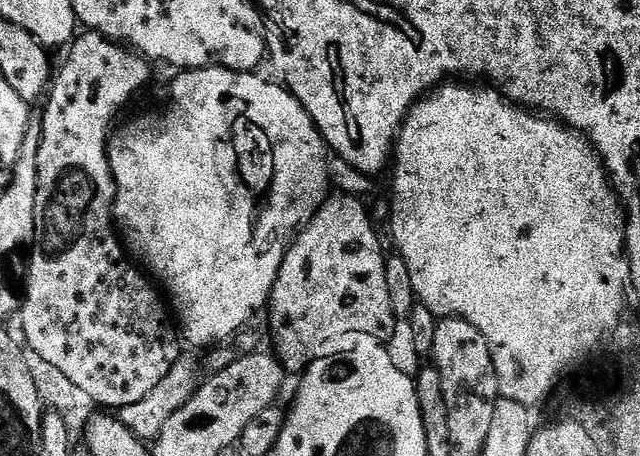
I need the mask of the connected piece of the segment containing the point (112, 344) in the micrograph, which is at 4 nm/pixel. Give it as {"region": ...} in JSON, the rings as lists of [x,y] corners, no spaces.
{"region":[[[91,32],[81,33],[71,43],[68,52],[68,63],[61,70],[59,67],[58,73],[51,83],[50,93],[47,95],[47,98],[49,97],[48,107],[43,107],[42,110],[44,115],[44,131],[42,132],[42,140],[38,148],[36,241],[30,250],[30,253],[32,253],[32,263],[28,266],[28,294],[26,290],[26,297],[22,302],[22,325],[25,328],[27,346],[38,352],[38,355],[42,356],[42,359],[46,360],[47,363],[54,364],[71,383],[82,388],[92,398],[93,403],[97,407],[112,408],[108,406],[114,406],[114,408],[121,408],[126,405],[136,404],[138,401],[142,401],[144,397],[150,395],[150,392],[157,388],[158,384],[165,379],[166,374],[170,372],[175,362],[182,357],[182,351],[180,351],[182,338],[178,333],[177,327],[174,325],[173,319],[170,317],[169,307],[166,305],[161,291],[150,281],[149,275],[143,269],[133,265],[126,257],[125,247],[118,237],[118,231],[112,217],[112,203],[116,201],[116,183],[112,180],[112,169],[108,163],[110,131],[117,121],[117,119],[115,120],[116,113],[151,80],[153,67],[147,58],[133,52],[131,49],[125,48],[121,43],[114,42],[110,38],[104,38],[101,34],[93,34]]]}

